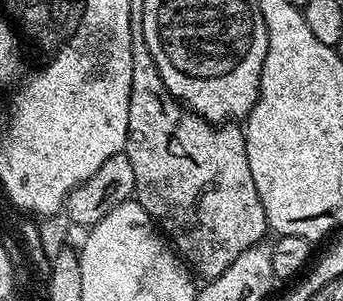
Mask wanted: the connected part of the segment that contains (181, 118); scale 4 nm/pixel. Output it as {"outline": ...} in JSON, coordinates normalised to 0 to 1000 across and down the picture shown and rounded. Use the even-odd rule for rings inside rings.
{"outline":[[[382,70],[379,90],[385,93],[385,306],[379,309],[373,452],[367,455],[362,505],[373,518],[373,532],[385,532],[385,571],[397,581],[397,611],[391,615],[397,668],[429,698],[431,718],[449,731],[461,761],[481,781],[507,831],[539,860],[554,897],[577,910],[580,904],[589,907],[592,927],[609,930],[641,917],[641,904],[653,904],[653,890],[665,890],[665,877],[676,877],[676,864],[688,864],[688,850],[700,850],[700,837],[723,837],[723,824],[755,814],[773,794],[764,787],[781,777],[776,721],[770,718],[770,678],[758,678],[758,651],[746,638],[746,611],[735,601],[735,558],[723,558],[717,439],[694,412],[627,412],[609,405],[603,392],[586,392],[566,369],[545,365],[516,326],[504,326],[496,312],[496,296],[484,289],[466,239],[455,226],[443,173],[431,173],[431,146],[414,116],[411,70]]]}

